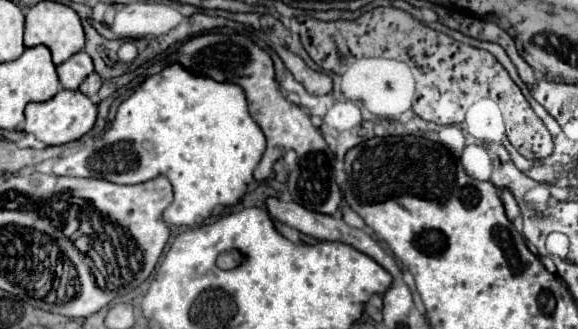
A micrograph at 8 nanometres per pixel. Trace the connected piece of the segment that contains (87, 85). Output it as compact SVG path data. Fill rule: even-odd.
M92 72L82 84L80 84L80 92L82 94L86 94L86 96L92 96L92 94L96 94L98 90L100 90L100 86L102 86L102 78L96 74L96 72Z

